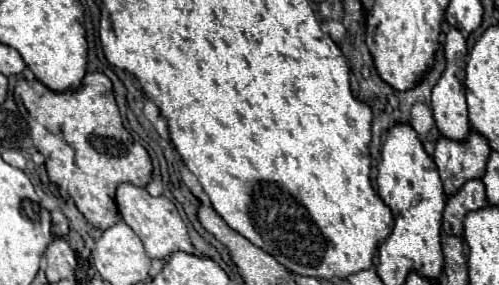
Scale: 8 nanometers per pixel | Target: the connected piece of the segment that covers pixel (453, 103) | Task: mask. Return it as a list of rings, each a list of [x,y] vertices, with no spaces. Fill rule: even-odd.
[[[451,28],[445,36],[445,56],[447,56],[447,70],[439,78],[433,88],[431,110],[437,122],[437,128],[443,136],[453,136],[453,140],[465,140],[465,132],[469,132],[467,120],[467,102],[465,102],[465,58],[467,58],[467,44],[459,30]]]

